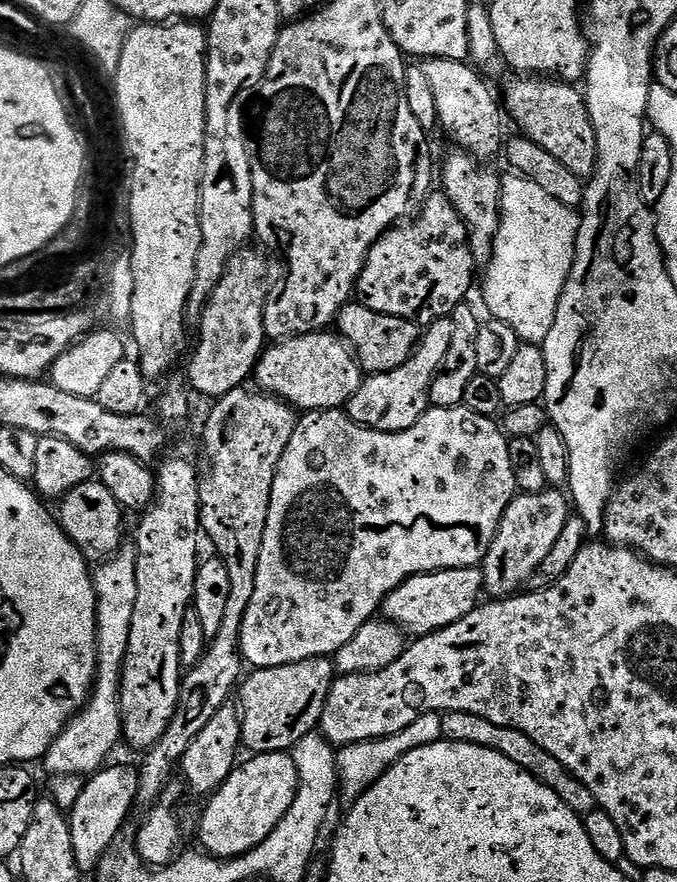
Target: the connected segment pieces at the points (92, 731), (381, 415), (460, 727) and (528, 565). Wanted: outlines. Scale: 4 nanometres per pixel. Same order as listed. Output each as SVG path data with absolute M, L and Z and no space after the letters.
M121 543L116 553L92 572L96 591L96 682L92 694L78 715L65 726L50 746L42 767L53 777L75 774L88 778L105 767L107 756L122 740L120 726L120 675L124 669L126 646L130 642L130 622L134 618L134 602L138 599L136 577L136 546Z
M451 319L435 320L423 329L416 349L398 366L398 370L390 370L381 376L365 375L356 391L346 405L348 416L355 424L361 424L375 432L401 432L410 430L422 414L430 407L430 386L442 362L446 358L446 350L450 350L450 341L454 338L454 326Z
M446 712L441 715L440 721L443 739L450 742L466 742L470 746L482 746L486 750L494 750L502 754L502 758L510 758L510 762L522 766L522 770L538 778L538 782L550 786L550 790L554 790L554 794L558 794L558 798L562 798L562 802L566 802L570 810L581 814L597 811L598 805L594 794L590 794L590 790L586 790L586 786L582 786L582 782L578 782L578 778L574 778L574 774L570 774L570 770L566 770L566 766L562 766L562 762L554 758L554 754L546 754L546 750L542 750L542 746L538 746L538 742L534 742L526 734L506 726L494 726L494 722L486 722L486 718L478 718L478 714Z
M545 490L538 494L517 494L502 514L498 530L488 547L488 553L482 561L484 573L484 592L492 598L507 598L517 595L531 581L532 576L546 562L546 554L550 554L554 542L562 535L562 526L566 526L570 515L570 500L563 491Z

